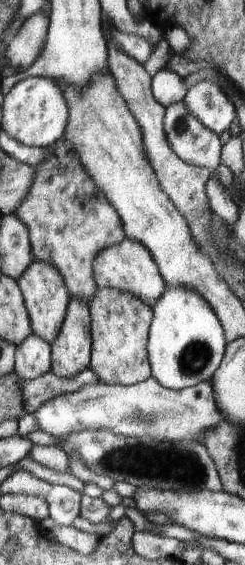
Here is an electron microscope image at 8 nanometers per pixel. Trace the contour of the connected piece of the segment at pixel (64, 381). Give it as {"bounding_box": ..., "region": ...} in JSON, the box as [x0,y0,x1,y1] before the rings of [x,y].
{"bounding_box":[23,369,102,413],"region":[[[84,369],[72,378],[62,378],[49,372],[34,380],[23,381],[23,393],[25,400],[25,413],[37,413],[45,402],[53,398],[76,392],[83,386],[93,382],[102,382],[91,369]]]}

